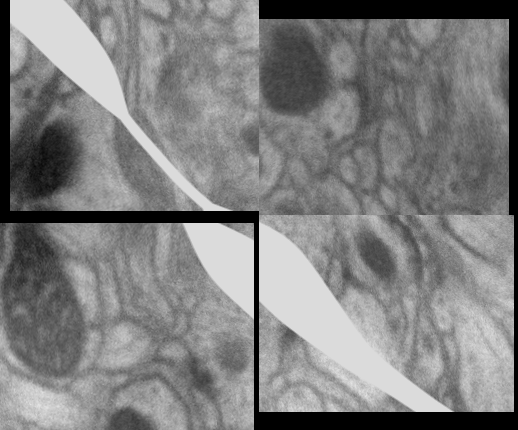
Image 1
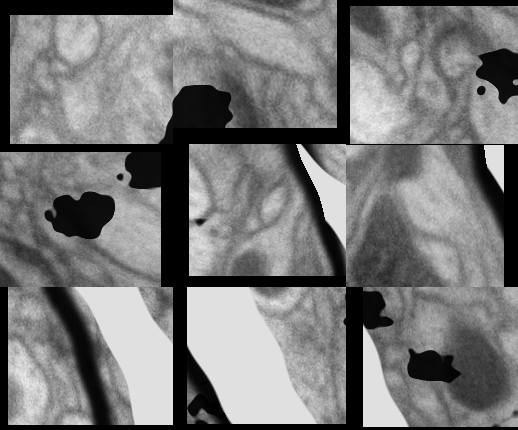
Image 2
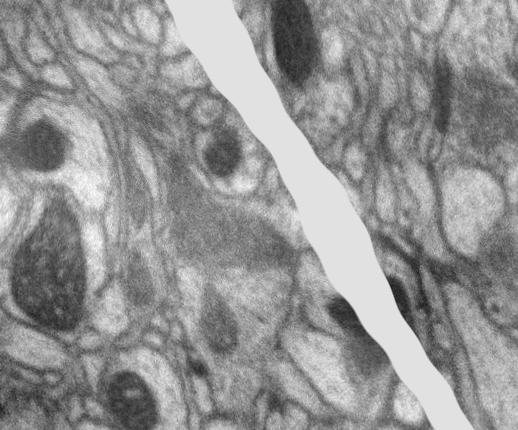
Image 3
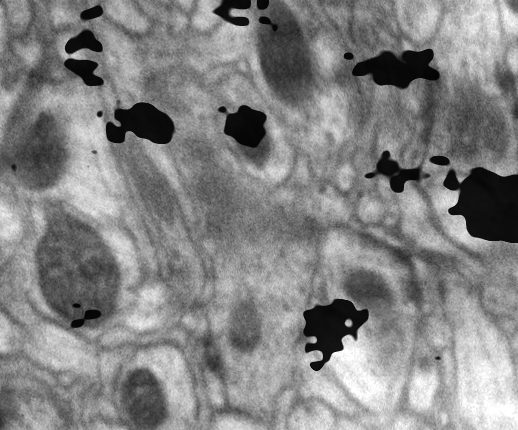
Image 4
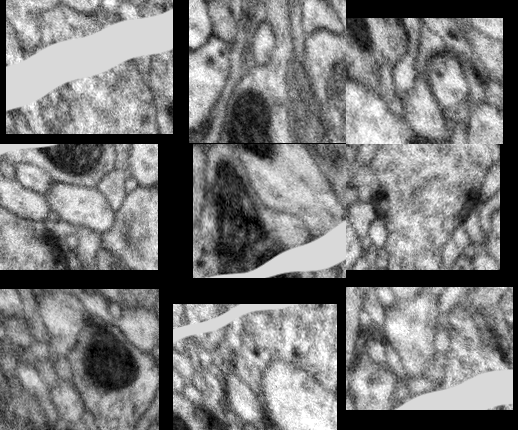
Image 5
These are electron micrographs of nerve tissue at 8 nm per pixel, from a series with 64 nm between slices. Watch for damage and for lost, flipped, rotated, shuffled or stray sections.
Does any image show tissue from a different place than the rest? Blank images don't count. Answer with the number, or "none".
none

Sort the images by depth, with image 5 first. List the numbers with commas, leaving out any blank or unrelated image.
5, 2, 1, 4, 3

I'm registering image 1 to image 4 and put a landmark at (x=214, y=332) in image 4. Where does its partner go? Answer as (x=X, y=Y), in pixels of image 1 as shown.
(x=199, y=358)

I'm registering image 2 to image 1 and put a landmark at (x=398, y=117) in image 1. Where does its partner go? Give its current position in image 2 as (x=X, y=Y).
(x=40, y=123)

